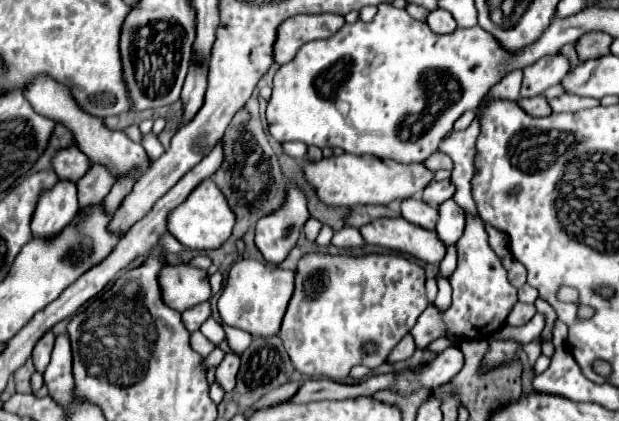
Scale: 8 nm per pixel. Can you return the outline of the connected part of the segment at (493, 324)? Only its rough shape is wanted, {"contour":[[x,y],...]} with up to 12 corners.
{"contour":[[466,214],[450,276],[452,306],[432,304],[412,336],[482,340],[506,324],[516,288],[488,246],[484,220]]}

